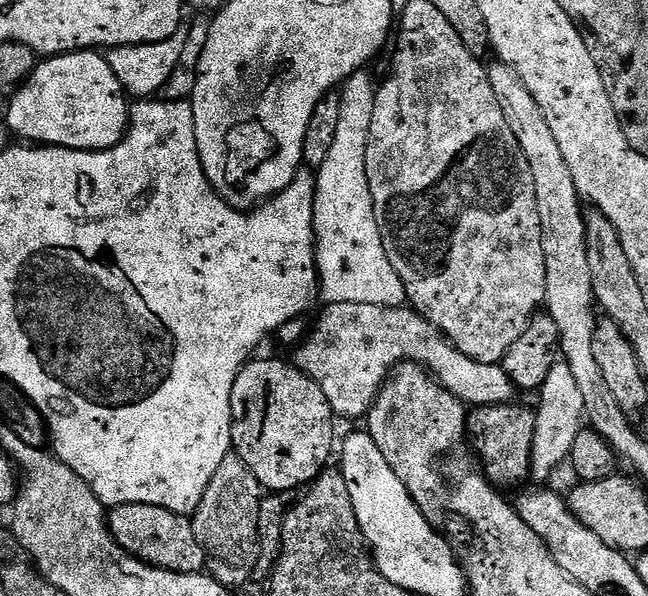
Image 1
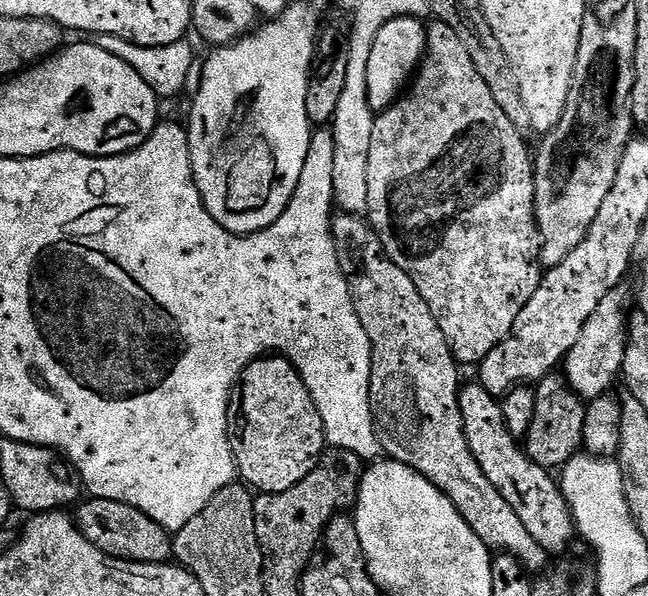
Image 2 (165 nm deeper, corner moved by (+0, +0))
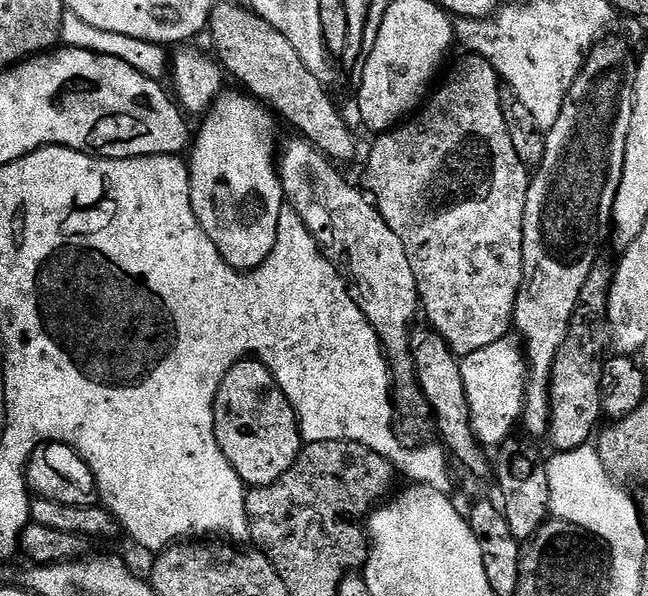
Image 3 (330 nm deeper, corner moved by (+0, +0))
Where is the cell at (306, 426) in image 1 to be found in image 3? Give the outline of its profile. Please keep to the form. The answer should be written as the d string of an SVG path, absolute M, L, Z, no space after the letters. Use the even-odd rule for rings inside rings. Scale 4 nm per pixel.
M239 360L222 378L214 406L214 434L222 454L245 485L261 488L278 482L298 458L302 447L296 408L279 388L274 374L261 360Z

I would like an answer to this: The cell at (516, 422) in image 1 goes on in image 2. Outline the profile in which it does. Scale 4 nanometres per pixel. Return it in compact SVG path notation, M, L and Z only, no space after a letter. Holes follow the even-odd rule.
M563 374L543 376L535 385L534 422L526 437L526 451L534 463L549 470L563 469L582 448L582 426L586 423L586 404L568 386Z

